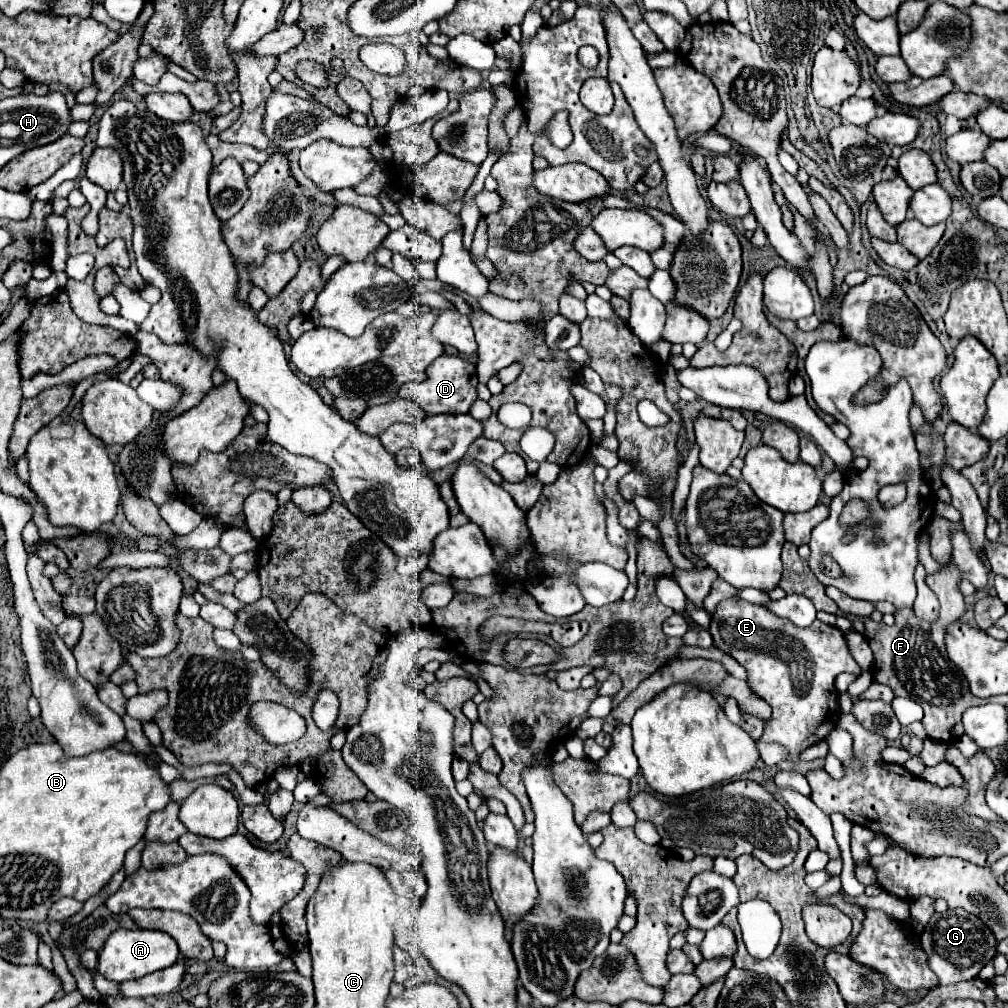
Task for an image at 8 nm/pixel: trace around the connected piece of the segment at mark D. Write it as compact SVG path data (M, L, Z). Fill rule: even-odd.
M441 354L427 368L427 378L423 382L403 384L399 388L399 398L413 400L427 416L433 414L467 414L471 404L477 400L477 372L473 364L467 364L461 358Z

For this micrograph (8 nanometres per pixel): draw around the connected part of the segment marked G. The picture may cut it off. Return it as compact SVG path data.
M961 908L933 914L921 934L921 946L929 958L929 968L939 978L939 984L957 984L963 980L977 978L979 970L989 964L997 954L997 940L993 932L983 924L981 918Z

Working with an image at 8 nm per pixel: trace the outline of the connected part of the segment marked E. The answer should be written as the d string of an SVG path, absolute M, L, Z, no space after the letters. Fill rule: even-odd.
M721 600L715 608L715 612L711 614L709 632L713 636L715 646L719 650L723 650L725 654L733 656L747 670L747 684L749 684L751 692L771 706L773 714L765 724L765 730L761 736L763 740L785 746L791 754L791 760L797 760L803 750L825 740L835 730L837 720L841 716L841 708L837 704L839 692L835 690L833 680L841 672L851 672L855 676L861 674L859 664L853 660L853 656L847 650L845 636L841 630L837 630L835 626L827 626L819 620L815 620L807 628L799 628L799 626L793 626L789 620L771 614L765 606L749 604L745 600L739 600L739 602ZM833 690L835 690L835 706L829 706L829 698L831 698Z

